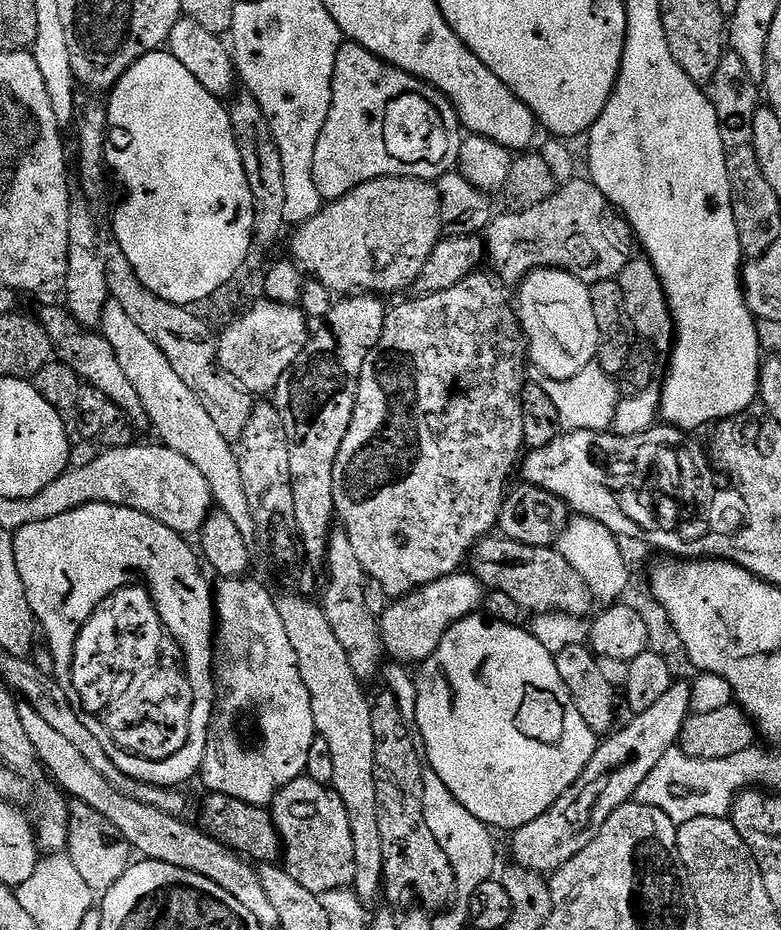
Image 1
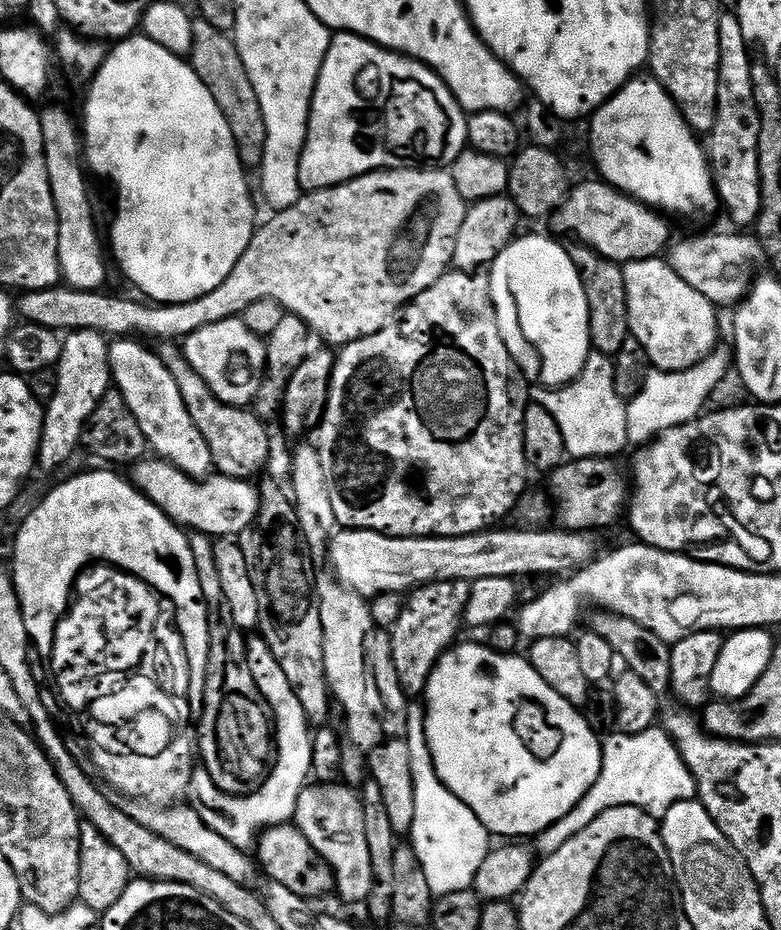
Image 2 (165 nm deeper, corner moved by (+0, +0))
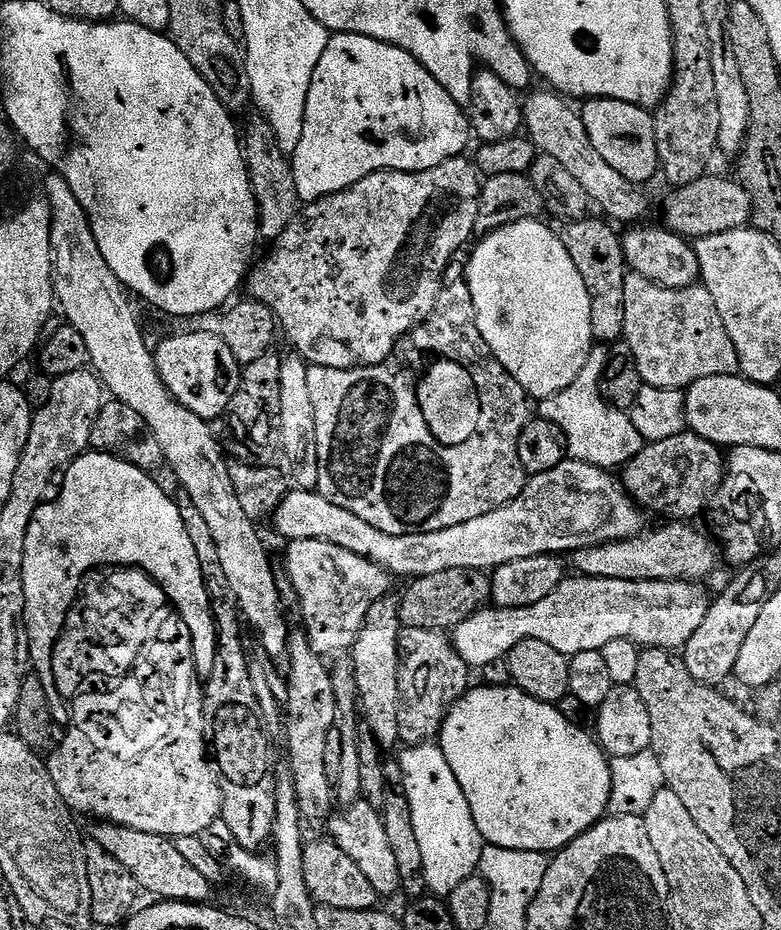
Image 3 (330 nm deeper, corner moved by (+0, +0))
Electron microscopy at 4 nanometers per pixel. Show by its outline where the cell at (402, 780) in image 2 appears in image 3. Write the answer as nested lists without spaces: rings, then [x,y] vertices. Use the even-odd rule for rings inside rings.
[[[395,599],[376,600],[364,616],[364,625],[350,649],[350,659],[354,666],[358,682],[359,711],[366,723],[367,731],[372,733],[381,749],[388,750],[401,743],[398,726],[398,642],[402,625],[400,623],[400,605]]]

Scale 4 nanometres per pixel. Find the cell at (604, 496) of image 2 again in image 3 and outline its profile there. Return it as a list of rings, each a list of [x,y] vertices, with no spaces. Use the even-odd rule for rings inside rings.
[[[683,430],[662,441],[645,443],[644,449],[623,465],[622,483],[645,513],[657,512],[672,522],[692,522],[715,496],[724,481],[725,467],[726,456],[721,445]]]

